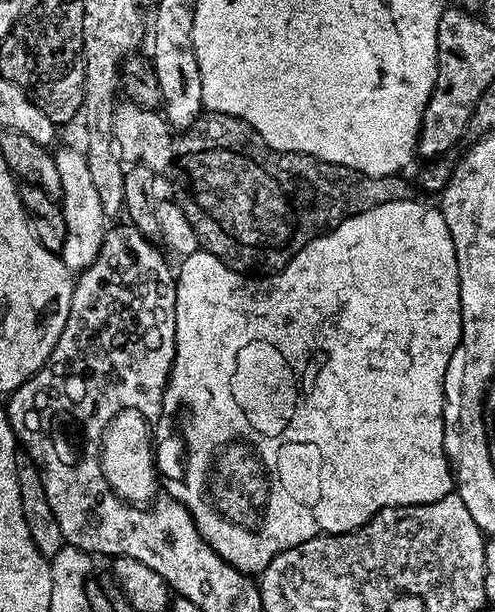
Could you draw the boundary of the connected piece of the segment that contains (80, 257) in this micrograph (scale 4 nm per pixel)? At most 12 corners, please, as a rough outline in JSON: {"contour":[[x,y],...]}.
{"contour":[[82,150],[54,152],[72,273],[100,253],[107,214]]}

